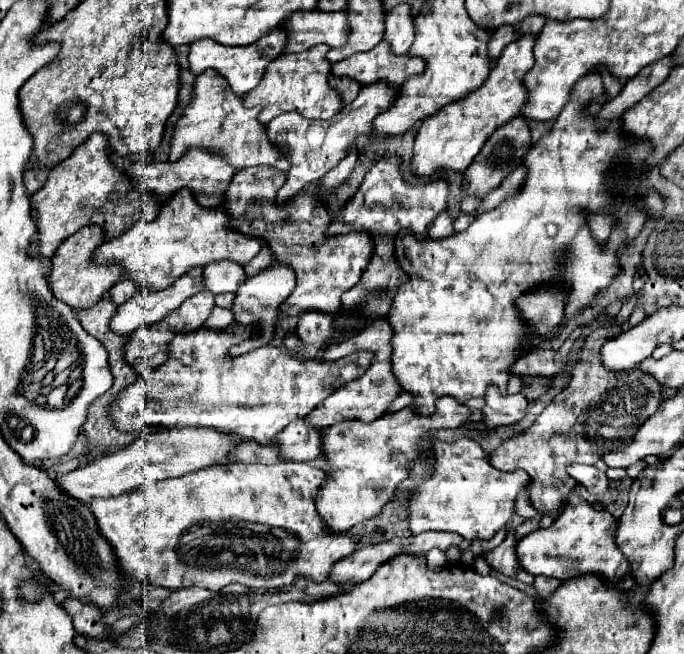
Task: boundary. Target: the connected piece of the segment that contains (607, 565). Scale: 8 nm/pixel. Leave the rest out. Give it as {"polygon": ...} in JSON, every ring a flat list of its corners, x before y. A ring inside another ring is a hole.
{"polygon":[[569,494,553,526,537,528,519,538,515,548,517,560,521,568,533,576,543,574,559,580,569,580,581,574,597,574,609,584,615,584,629,570,629,562,625,562,625,556,621,556,617,546,613,546,615,526,617,522,607,510,595,510,577,494]]}

